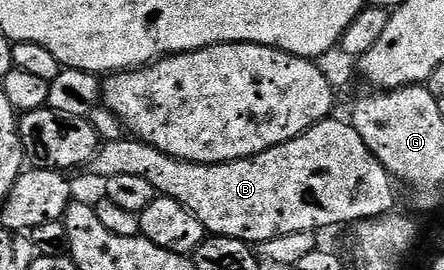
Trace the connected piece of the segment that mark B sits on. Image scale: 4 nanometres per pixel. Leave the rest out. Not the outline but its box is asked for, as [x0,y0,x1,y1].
[89,117,396,245]

